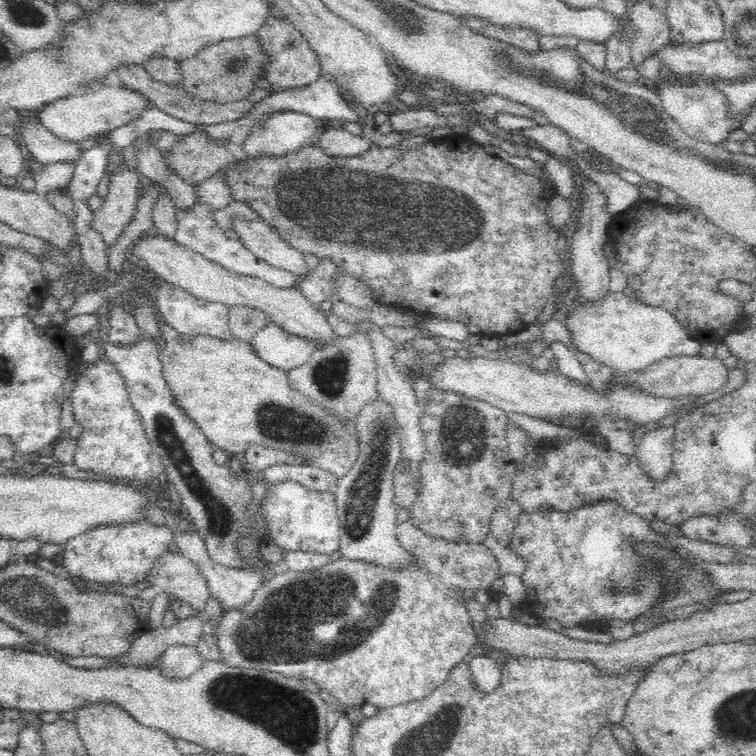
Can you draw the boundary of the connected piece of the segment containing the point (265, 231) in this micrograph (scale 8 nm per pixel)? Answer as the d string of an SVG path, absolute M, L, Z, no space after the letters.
M237 218L233 220L232 227L238 233L240 241L271 266L288 270L303 278L313 272L304 259L305 254L288 245L266 221Z

